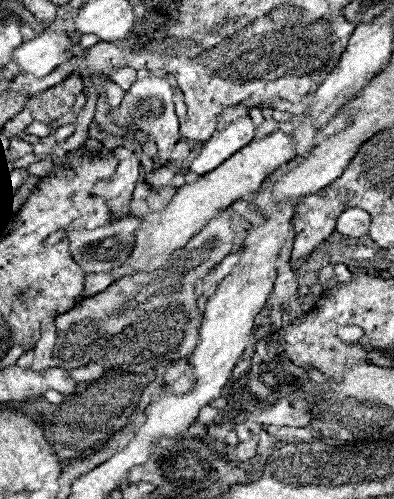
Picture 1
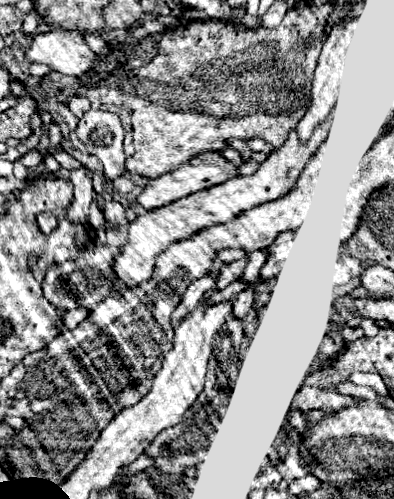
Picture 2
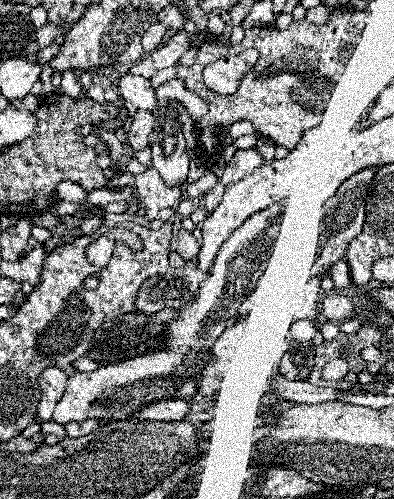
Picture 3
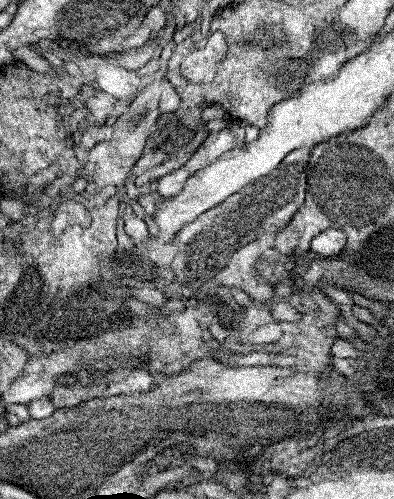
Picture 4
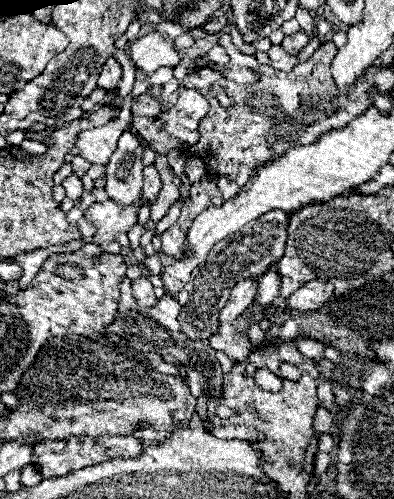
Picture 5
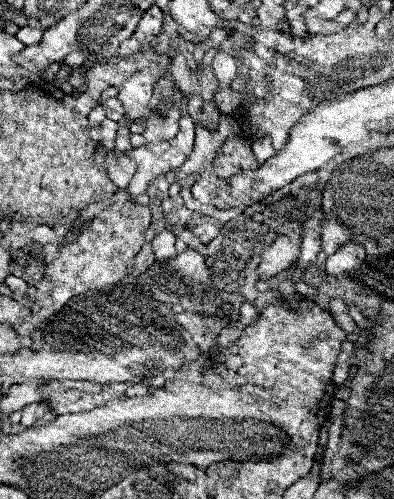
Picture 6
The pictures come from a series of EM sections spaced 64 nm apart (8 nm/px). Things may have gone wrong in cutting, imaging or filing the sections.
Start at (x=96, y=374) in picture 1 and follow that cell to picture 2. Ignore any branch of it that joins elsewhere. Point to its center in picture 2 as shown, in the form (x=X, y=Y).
(x=39, y=406)

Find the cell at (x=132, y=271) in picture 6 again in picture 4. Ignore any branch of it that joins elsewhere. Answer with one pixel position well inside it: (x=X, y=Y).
(x=124, y=241)

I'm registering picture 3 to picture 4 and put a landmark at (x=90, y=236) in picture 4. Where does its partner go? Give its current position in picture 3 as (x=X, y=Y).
(x=141, y=262)

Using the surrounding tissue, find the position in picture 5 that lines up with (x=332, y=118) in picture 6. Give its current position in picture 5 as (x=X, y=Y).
(x=298, y=162)

